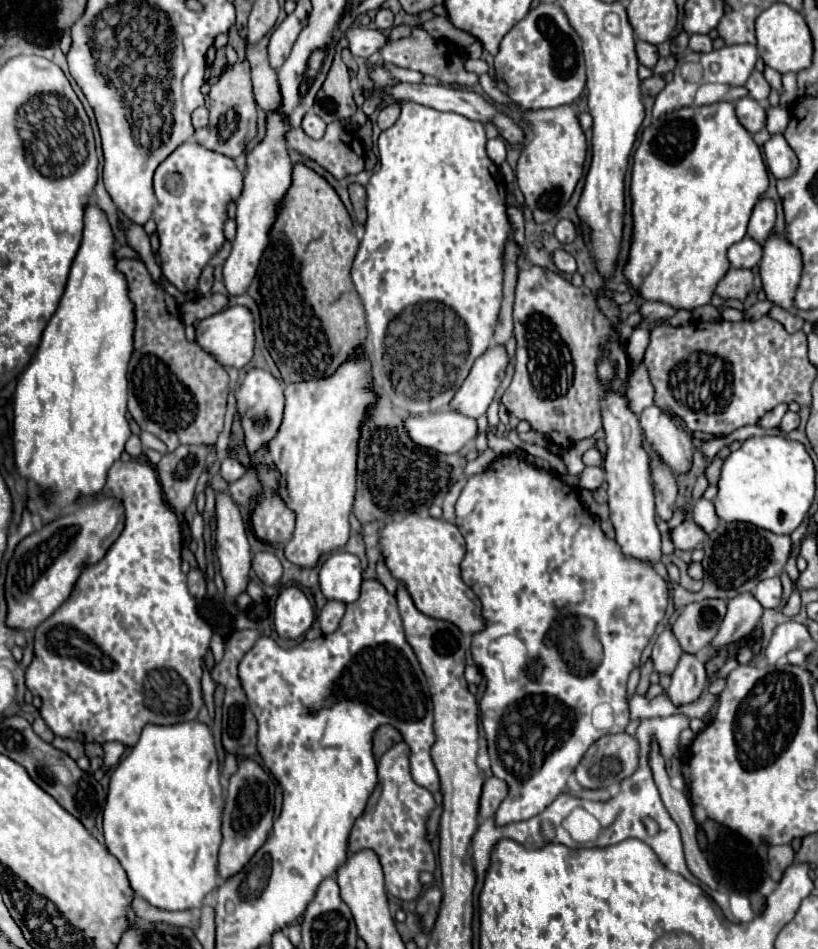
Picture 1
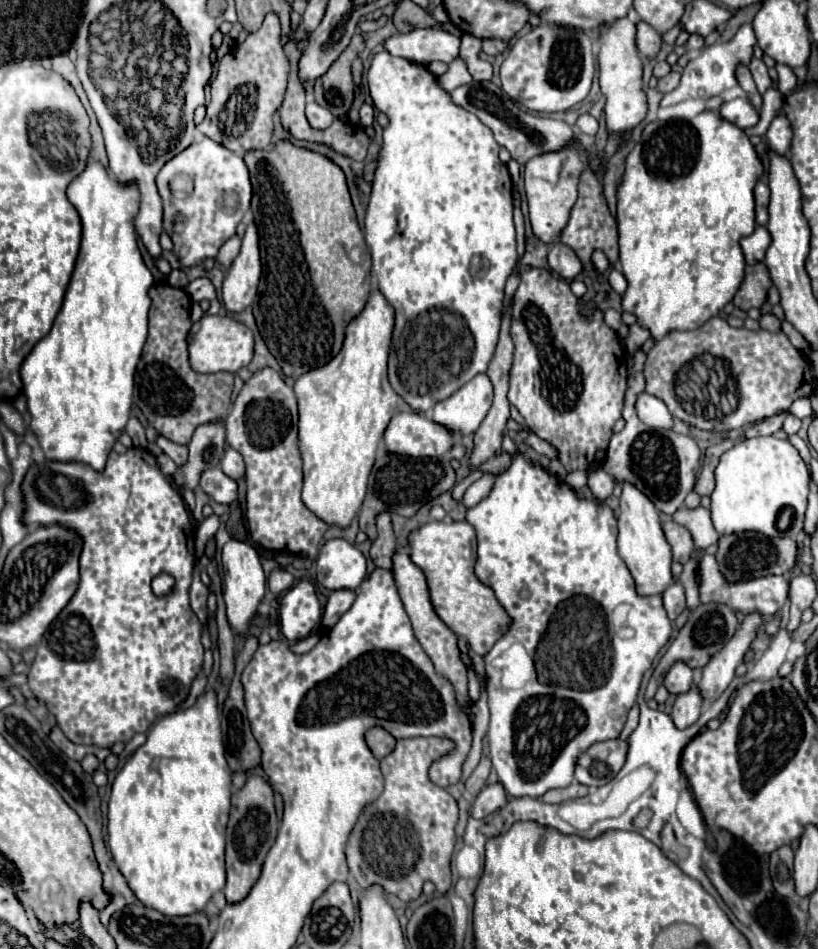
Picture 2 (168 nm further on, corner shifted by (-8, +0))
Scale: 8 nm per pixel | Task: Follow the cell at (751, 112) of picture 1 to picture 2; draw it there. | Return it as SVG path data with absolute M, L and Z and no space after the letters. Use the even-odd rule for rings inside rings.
M735 98L731 102L723 102L719 114L723 116L723 120L739 128L751 128L759 122L759 112L751 106L747 98Z

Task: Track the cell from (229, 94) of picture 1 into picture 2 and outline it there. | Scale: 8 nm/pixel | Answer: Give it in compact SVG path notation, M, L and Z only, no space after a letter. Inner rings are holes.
M267 14L263 20L263 26L257 32L249 34L241 46L233 48L229 54L223 56L217 76L211 80L211 100L207 104L207 114L205 114L205 120L199 124L199 130L239 156L243 156L247 150L253 150L253 148L267 148L273 138L273 114L279 110L287 90L289 70L291 70L289 60L281 44L279 18L275 14Z

